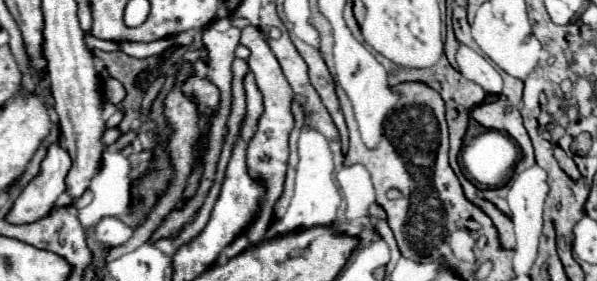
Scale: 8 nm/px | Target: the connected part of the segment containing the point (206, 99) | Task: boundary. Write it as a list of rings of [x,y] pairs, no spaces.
[[[190,77],[186,83],[184,83],[184,93],[194,97],[196,103],[198,103],[198,111],[202,117],[206,117],[208,113],[212,113],[214,109],[218,109],[218,103],[220,103],[220,93],[218,89],[204,77]]]

